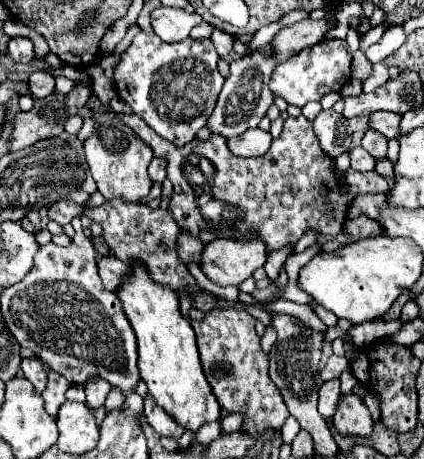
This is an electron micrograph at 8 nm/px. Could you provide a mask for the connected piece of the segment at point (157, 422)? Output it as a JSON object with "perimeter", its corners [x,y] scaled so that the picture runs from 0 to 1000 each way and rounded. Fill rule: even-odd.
{"perimeter":[[[342,867],[337,876],[337,898],[347,906],[347,919],[361,928],[361,937],[370,946],[389,946],[389,950],[403,950],[403,954],[427,954],[432,946],[432,928],[422,928],[422,919],[403,915],[403,906],[394,906],[394,898],[384,889],[375,889],[361,867]]]}

